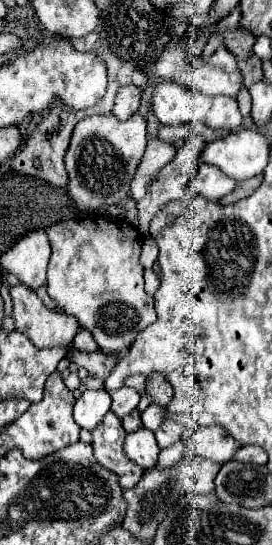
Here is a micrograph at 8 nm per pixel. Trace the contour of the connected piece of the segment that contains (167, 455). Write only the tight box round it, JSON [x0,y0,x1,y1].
[156,442,184,468]

